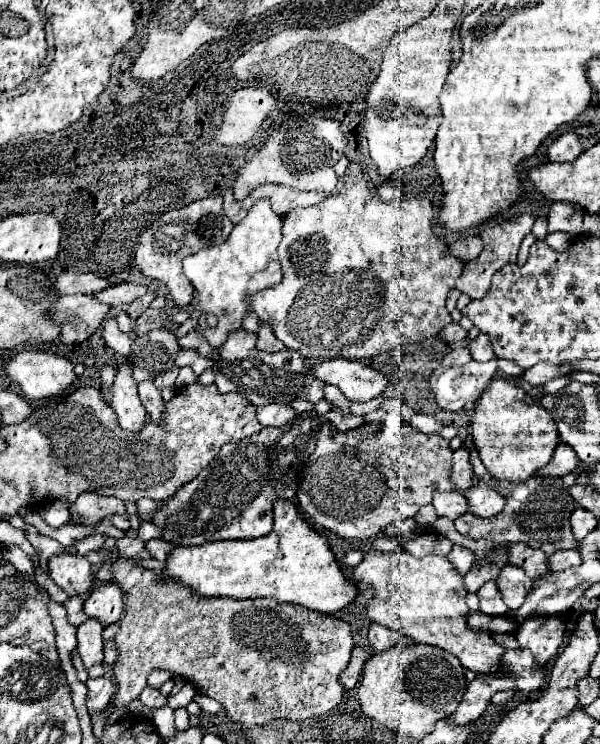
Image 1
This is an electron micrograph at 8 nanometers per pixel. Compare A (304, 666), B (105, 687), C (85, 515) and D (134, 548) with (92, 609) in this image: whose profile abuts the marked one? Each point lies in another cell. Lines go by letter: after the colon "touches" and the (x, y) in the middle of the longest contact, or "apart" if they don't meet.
A: touches (122, 598)
B: apart
C: apart
D: apart

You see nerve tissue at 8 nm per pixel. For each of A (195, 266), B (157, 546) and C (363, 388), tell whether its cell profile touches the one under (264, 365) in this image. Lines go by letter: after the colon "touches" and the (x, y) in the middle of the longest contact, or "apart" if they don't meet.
A: touches (225, 337)
B: apart
C: touches (312, 375)

